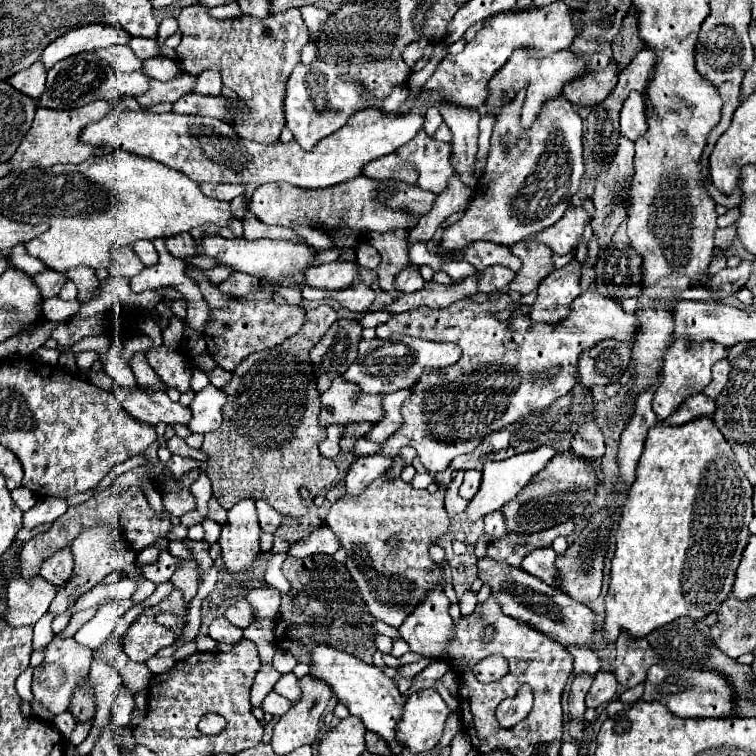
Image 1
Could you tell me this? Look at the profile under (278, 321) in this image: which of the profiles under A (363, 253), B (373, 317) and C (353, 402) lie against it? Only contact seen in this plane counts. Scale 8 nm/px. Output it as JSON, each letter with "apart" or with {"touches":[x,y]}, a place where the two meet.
{"A":"apart","B":"apart","C":"apart"}

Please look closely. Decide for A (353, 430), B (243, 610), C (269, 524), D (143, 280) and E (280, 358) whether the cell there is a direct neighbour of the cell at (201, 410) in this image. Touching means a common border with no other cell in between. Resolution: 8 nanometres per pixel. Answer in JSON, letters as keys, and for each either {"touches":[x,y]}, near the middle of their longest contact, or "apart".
{"A":"apart","B":"apart","C":"apart","D":"apart","E":{"touches":[221,413]}}

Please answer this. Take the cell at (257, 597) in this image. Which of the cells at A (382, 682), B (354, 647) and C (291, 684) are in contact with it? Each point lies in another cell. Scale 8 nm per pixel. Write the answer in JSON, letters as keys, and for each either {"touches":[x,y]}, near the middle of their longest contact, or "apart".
{"A":"apart","B":{"touches":[279,604]},"C":"apart"}

